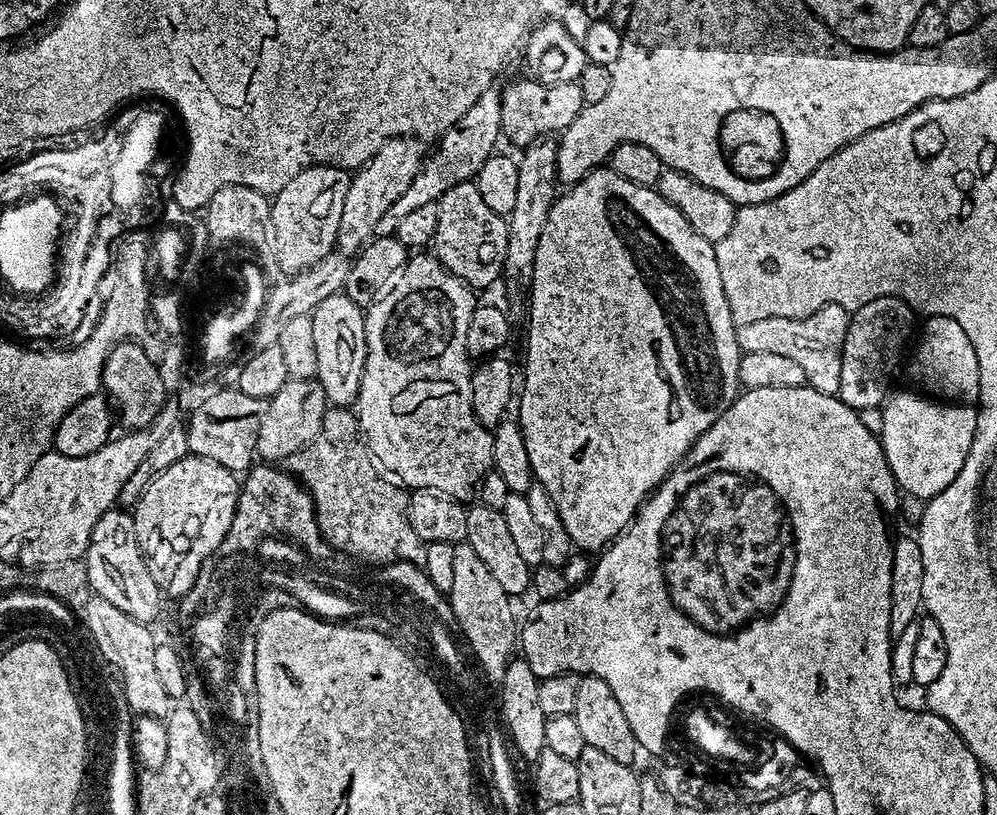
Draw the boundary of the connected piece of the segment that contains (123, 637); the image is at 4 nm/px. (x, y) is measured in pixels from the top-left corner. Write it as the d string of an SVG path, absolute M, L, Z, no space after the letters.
M93 595L87 606L82 611L82 618L87 635L94 641L94 648L101 653L105 660L118 673L119 683L122 685L122 700L129 704L133 713L143 714L146 716L167 717L170 711L170 701L166 690L162 687L162 682L158 678L158 673L154 667L154 650L158 643L157 637L152 637L152 632L147 623L143 620L136 620L130 614L118 610L114 602L106 602L101 596Z

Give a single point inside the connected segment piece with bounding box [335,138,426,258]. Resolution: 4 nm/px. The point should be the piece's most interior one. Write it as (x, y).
(374, 188)

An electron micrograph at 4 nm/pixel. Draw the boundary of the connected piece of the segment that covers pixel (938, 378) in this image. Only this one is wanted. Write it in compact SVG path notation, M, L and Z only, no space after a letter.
M929 316L923 322L916 357L907 361L908 385L904 392L893 391L882 405L883 429L879 438L897 489L917 496L920 502L927 502L932 496L942 494L942 490L958 478L958 470L962 470L962 462L966 462L966 454L970 454L978 404L978 357L974 354L974 346L970 346L968 332L962 330L954 318Z

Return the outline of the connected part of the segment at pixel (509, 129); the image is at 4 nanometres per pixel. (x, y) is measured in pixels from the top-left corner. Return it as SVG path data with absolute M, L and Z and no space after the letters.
M527 79L514 81L501 93L502 136L505 141L508 139L517 150L529 148L542 139L552 138L565 132L570 122L578 118L578 114L585 106L582 86L578 83L546 86L541 80Z

